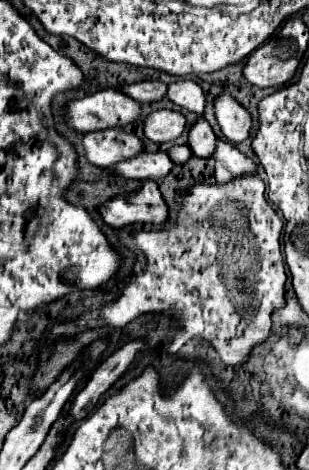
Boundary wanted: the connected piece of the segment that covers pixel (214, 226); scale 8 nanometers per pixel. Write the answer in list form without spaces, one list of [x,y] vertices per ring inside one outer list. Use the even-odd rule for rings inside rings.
[[[244,175],[244,177],[238,177],[238,179],[234,179],[234,181],[226,183],[226,185],[202,185],[202,183],[200,183],[200,185],[194,185],[194,187],[192,187],[192,191],[190,191],[186,197],[180,197],[178,223],[176,223],[176,227],[174,227],[174,229],[164,229],[164,231],[146,231],[144,229],[140,229],[133,233],[137,249],[145,255],[147,260],[147,269],[144,274],[126,282],[120,289],[117,299],[111,304],[97,310],[86,312],[75,319],[69,320],[68,322],[55,325],[54,329],[52,329],[52,333],[50,333],[50,339],[58,337],[60,333],[72,333],[72,331],[68,331],[68,329],[72,329],[72,327],[76,329],[74,333],[82,331],[84,327],[96,327],[96,325],[104,325],[104,323],[114,325],[114,327],[122,327],[122,325],[126,325],[128,321],[132,321],[138,313],[166,313],[178,321],[178,329],[171,340],[164,345],[163,353],[166,353],[169,356],[175,355],[179,353],[180,349],[192,338],[201,337],[203,339],[210,339],[210,341],[214,343],[214,347],[218,349],[218,353],[220,353],[220,357],[222,357],[222,363],[226,363],[228,367],[234,367],[234,365],[242,363],[242,361],[250,355],[250,349],[252,349],[254,345],[262,343],[262,341],[268,337],[268,333],[270,333],[270,325],[272,325],[272,321],[270,321],[272,311],[276,311],[276,309],[280,309],[280,307],[284,305],[284,283],[286,283],[286,273],[284,273],[284,261],[282,261],[282,253],[280,253],[280,231],[282,231],[282,219],[278,217],[278,213],[276,213],[276,211],[272,209],[272,205],[268,203],[268,199],[266,199],[266,193],[264,193],[264,191],[266,191],[266,185],[264,185],[264,181],[262,181],[260,177],[256,177],[256,175]],[[142,235],[146,235],[146,239],[148,239],[148,235],[150,235],[150,239],[152,239],[150,255],[146,255],[146,253],[140,249],[140,239],[142,239]]]

